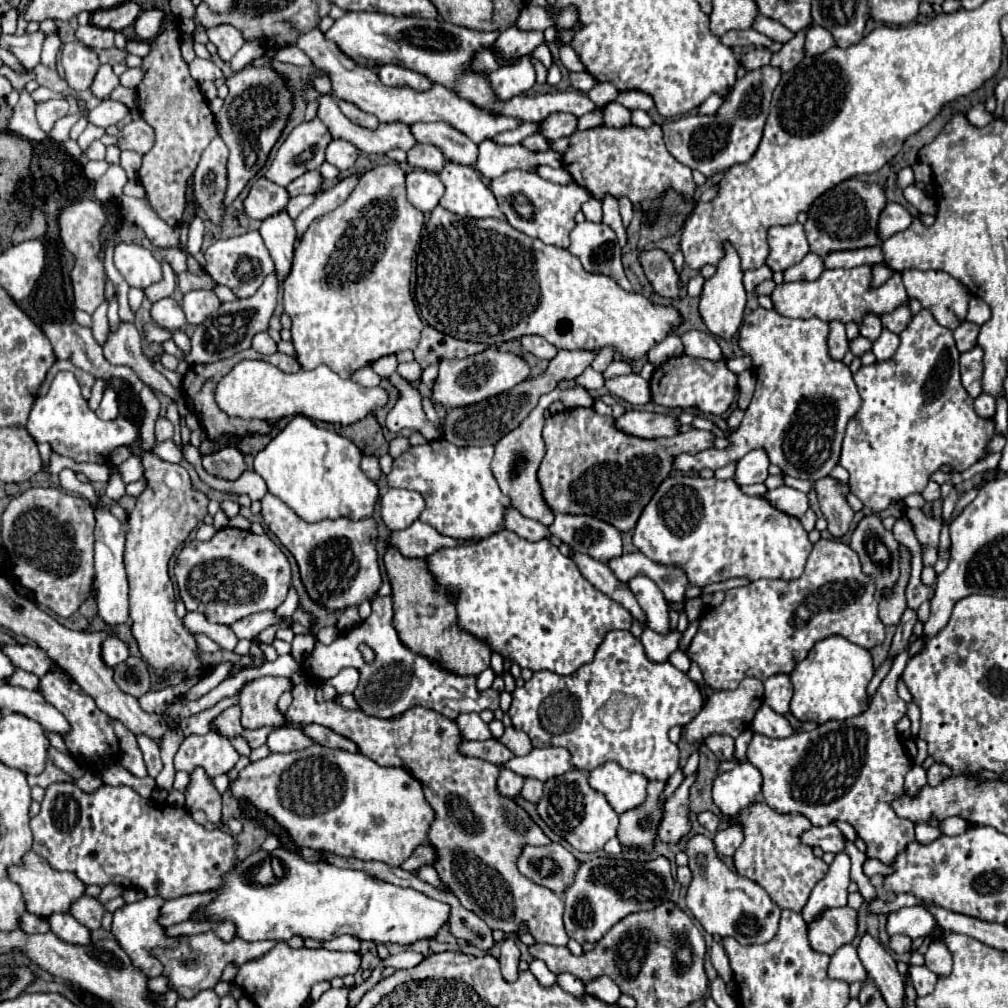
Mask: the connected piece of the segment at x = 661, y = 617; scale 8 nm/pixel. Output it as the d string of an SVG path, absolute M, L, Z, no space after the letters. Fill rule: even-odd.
M636 576L630 582L630 590L646 614L646 626L658 634L670 634L668 602L664 600L664 594L660 594L660 588L648 576Z

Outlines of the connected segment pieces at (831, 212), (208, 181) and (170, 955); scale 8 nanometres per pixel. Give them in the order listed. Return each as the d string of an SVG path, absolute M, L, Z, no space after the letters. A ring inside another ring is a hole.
M856 178L844 180L832 190L824 192L808 210L808 222L804 232L810 244L810 252L824 256L836 250L856 250L878 244L876 224L886 206L886 194L878 184L866 184Z
M216 136L204 150L198 168L194 172L194 196L196 204L208 212L210 220L220 224L222 198L226 190L226 158L228 148L220 136Z
M210 930L196 936L184 936L178 948L172 950L156 948L152 950L152 954L164 964L164 974L170 978L172 990L178 990L180 996L190 998L204 988L214 988L228 962L236 962L242 966L244 962L262 958L268 950L272 950L272 946L276 946L276 942L244 942L242 938L234 938L230 944L226 944L220 938L216 938L214 932Z

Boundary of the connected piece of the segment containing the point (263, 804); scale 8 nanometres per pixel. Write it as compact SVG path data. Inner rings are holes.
M320 744L288 754L270 754L258 762L250 762L230 786L236 798L246 798L258 810L274 816L298 846L330 850L338 856L354 856L360 860L378 860L388 866L402 866L414 848L426 842L428 826L436 818L430 802L424 798L420 780L414 778L410 770L400 766L380 766L360 752L350 754Z

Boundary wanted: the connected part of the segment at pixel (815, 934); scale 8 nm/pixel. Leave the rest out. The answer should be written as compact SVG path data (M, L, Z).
M844 906L844 908L832 908L824 910L812 926L808 926L808 940L810 946L816 952L824 952L832 956L840 946L848 944L856 936L856 910Z

